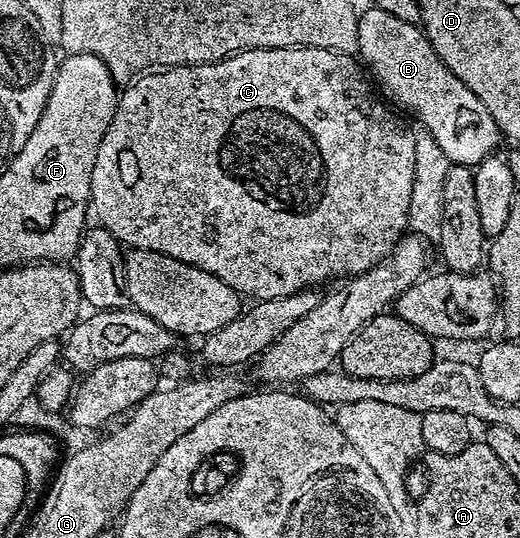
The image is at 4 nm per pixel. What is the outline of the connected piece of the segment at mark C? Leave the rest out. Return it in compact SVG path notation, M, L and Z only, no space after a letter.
M303 45L241 49L239 53L231 53L219 61L158 67L135 76L119 92L116 115L112 115L112 123L108 123L104 139L100 139L100 151L96 151L90 204L93 216L98 216L97 224L108 230L123 246L156 251L192 267L200 267L216 275L216 279L224 279L224 283L228 283L228 287L232 287L243 298L254 301L280 299L284 295L322 287L325 281L333 277L349 279L376 267L389 257L408 229L412 171L416 168L416 139L415 130L409 129L389 109L391 106L380 96L367 70L354 60L349 53Z

